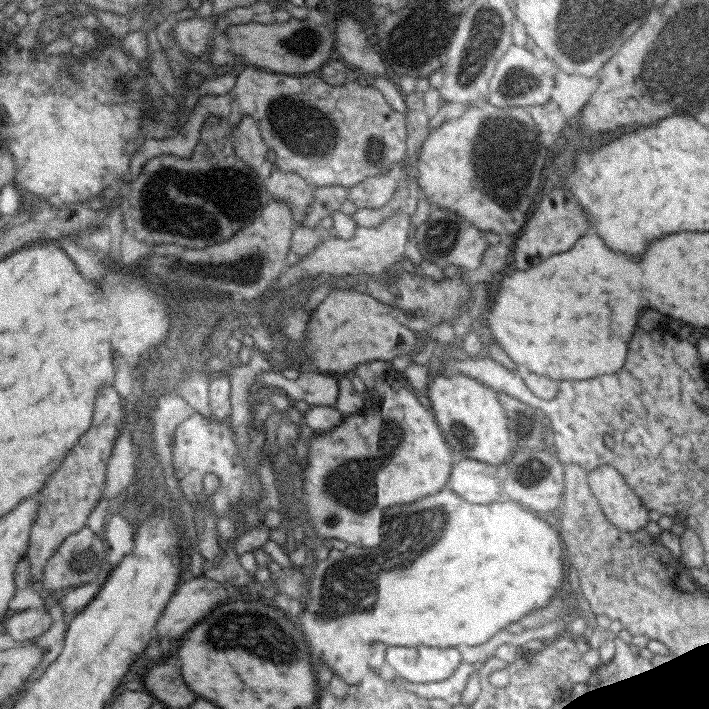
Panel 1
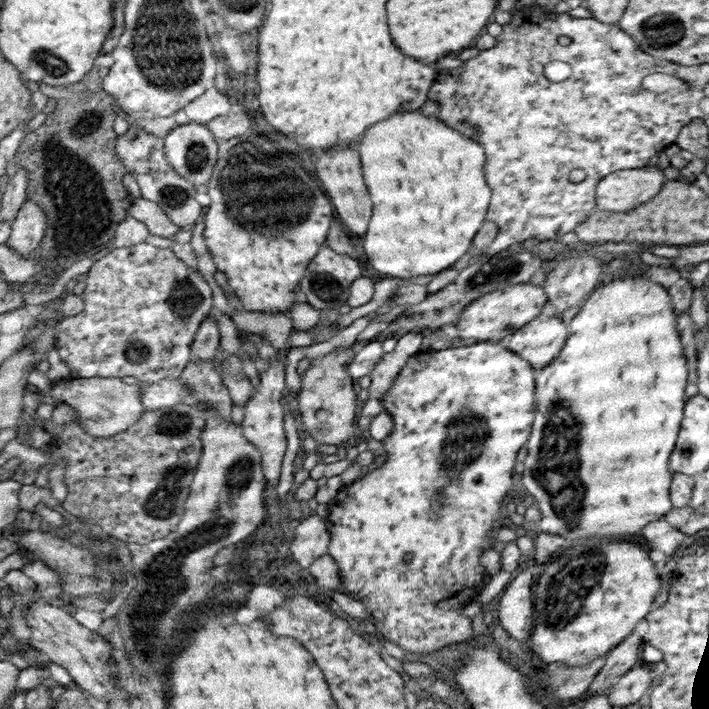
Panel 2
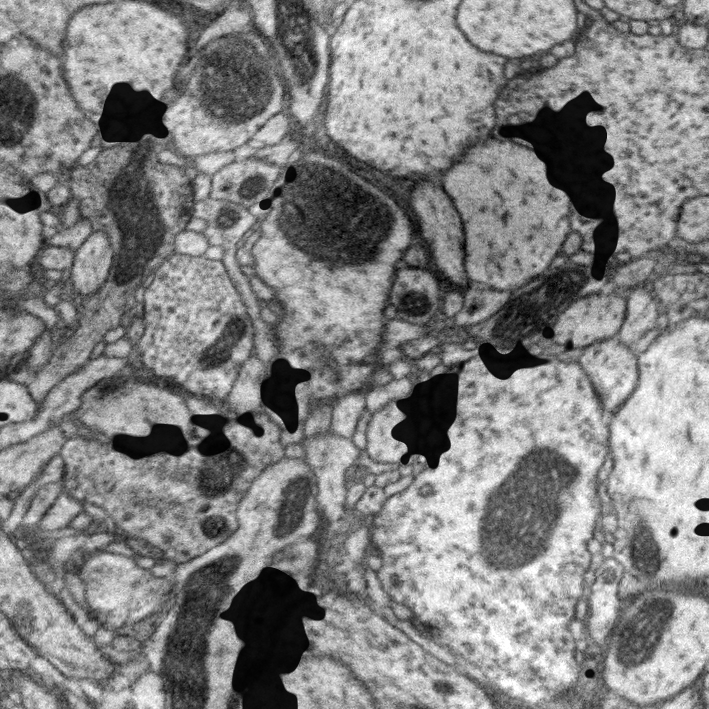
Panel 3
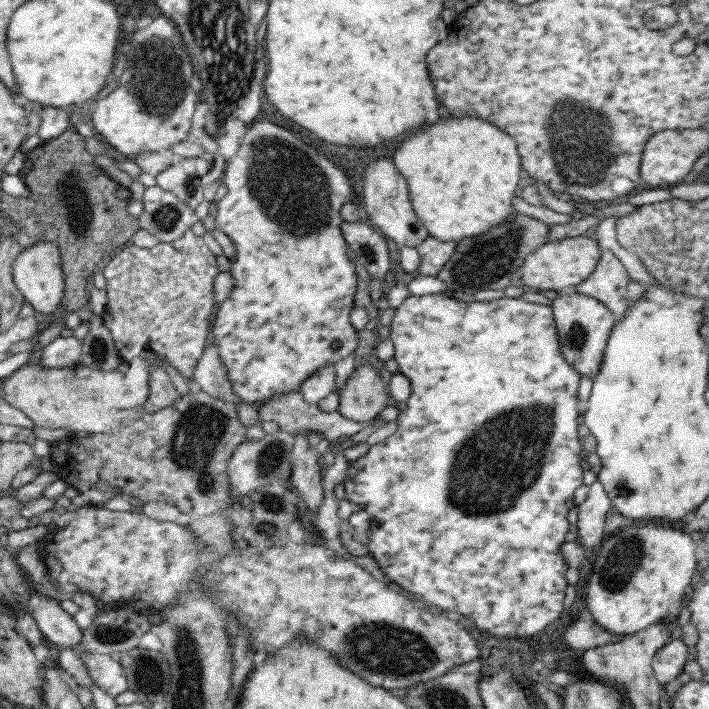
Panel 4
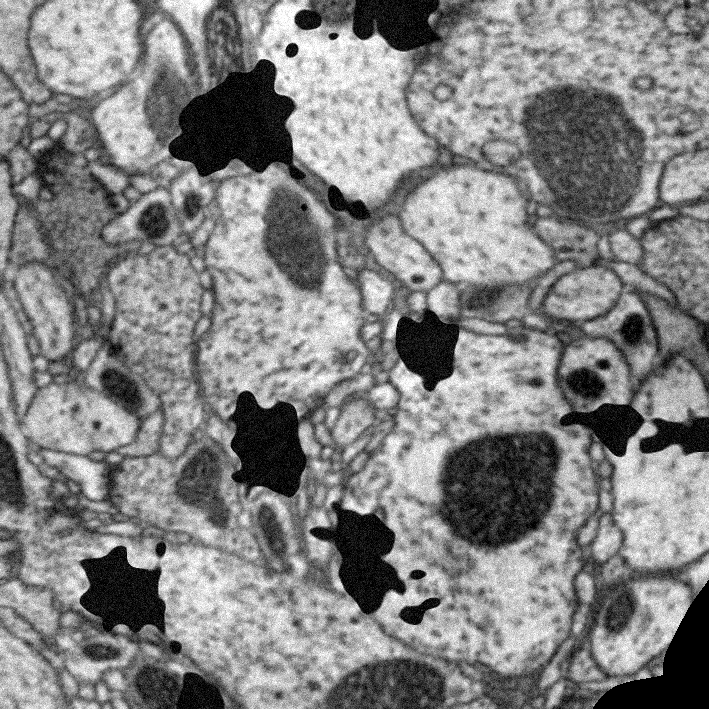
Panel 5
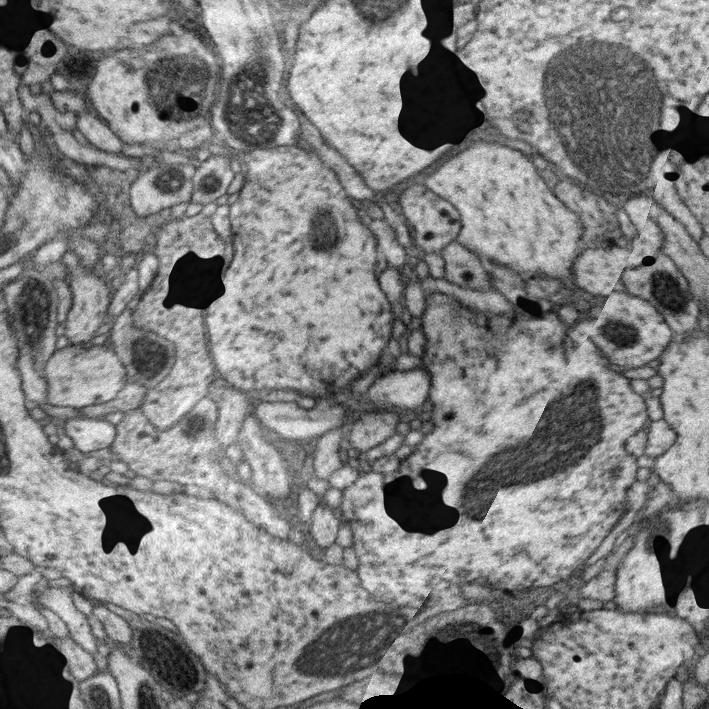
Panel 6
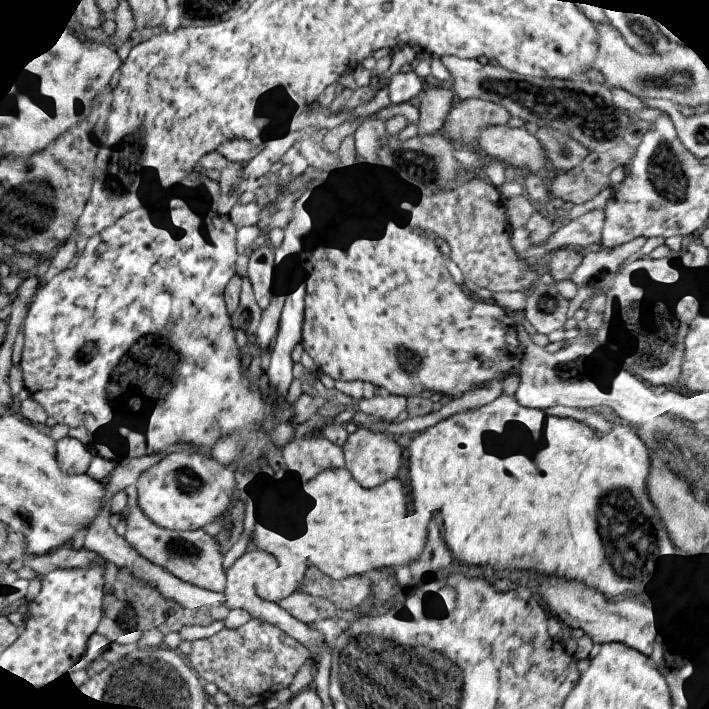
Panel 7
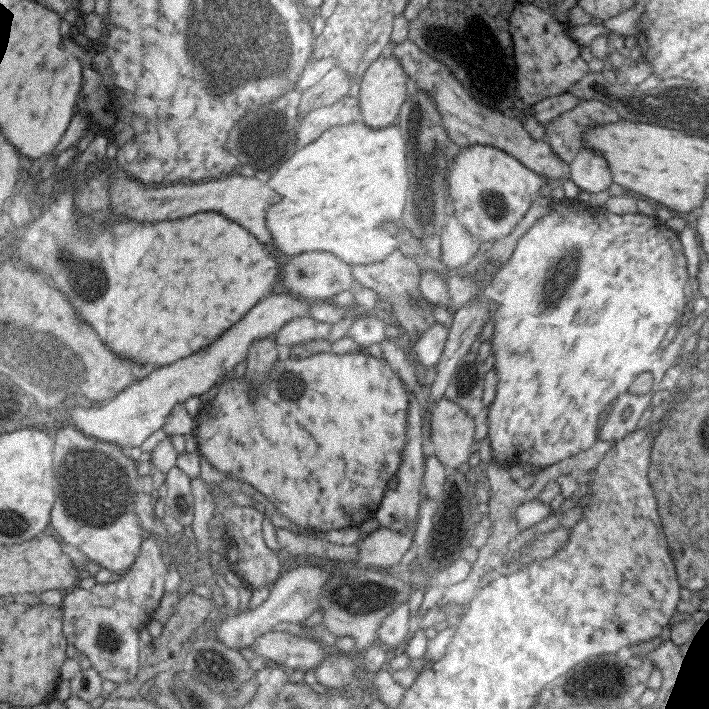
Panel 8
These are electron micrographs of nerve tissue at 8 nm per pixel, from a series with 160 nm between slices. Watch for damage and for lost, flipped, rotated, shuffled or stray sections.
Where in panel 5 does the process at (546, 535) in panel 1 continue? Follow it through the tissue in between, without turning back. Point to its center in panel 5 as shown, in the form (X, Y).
(676, 498)

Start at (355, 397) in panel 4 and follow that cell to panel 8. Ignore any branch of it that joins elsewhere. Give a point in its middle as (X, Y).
(452, 433)

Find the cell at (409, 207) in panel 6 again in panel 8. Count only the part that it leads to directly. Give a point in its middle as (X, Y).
(315, 276)

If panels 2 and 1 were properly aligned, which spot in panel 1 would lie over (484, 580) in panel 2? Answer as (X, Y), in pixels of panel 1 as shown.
(221, 562)

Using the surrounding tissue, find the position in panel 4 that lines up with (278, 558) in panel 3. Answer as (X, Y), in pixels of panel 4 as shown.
(263, 515)

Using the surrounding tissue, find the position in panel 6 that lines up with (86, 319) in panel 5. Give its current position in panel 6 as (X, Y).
(116, 285)

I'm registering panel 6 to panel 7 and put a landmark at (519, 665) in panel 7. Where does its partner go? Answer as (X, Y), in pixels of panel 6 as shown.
(516, 22)

